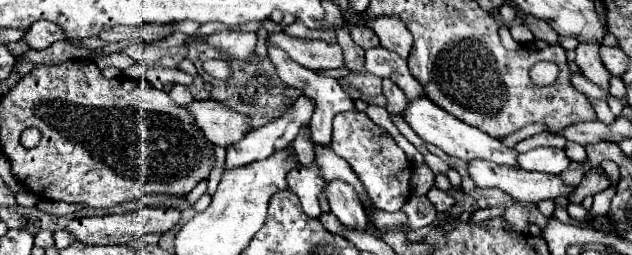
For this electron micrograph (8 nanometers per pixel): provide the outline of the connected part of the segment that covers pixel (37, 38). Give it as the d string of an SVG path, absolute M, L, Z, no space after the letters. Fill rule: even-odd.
M36 22L30 26L28 34L24 36L24 42L28 42L30 48L36 48L36 50L42 50L42 48L48 48L50 44L58 42L58 40L66 40L66 34L64 30L54 24L54 22Z

